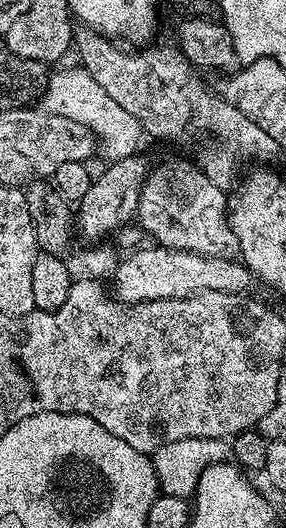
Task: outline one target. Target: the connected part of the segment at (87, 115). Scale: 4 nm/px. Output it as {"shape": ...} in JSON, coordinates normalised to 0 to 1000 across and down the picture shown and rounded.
{"shape":[[[290,125],[238,127],[227,134],[185,133],[168,144],[168,161],[147,182],[150,208],[189,214],[203,222],[245,222],[245,229],[273,229],[273,237],[301,237],[339,259],[346,277],[364,286],[367,303],[437,301],[493,284],[497,250],[490,233],[413,191],[371,184],[371,169],[315,146]]]}

